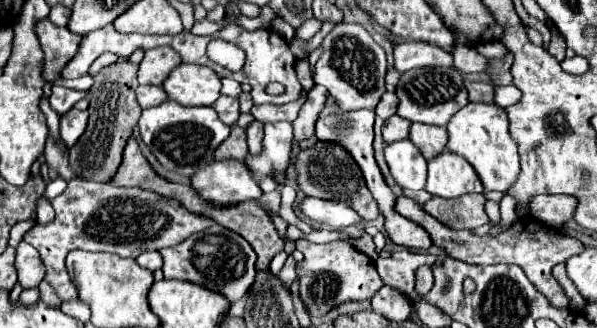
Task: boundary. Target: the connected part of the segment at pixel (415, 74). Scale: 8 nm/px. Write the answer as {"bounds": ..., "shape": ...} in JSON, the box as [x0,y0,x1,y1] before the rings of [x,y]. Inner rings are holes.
{"bounds":[396,68,468,126],"shape":[[[416,68],[402,74],[396,94],[400,98],[398,114],[410,122],[446,126],[448,120],[468,104],[462,76],[456,68]]]}

